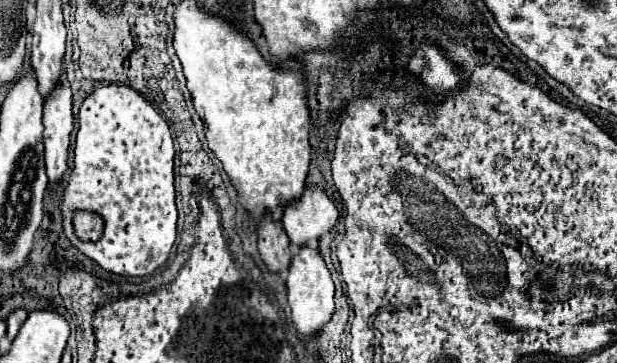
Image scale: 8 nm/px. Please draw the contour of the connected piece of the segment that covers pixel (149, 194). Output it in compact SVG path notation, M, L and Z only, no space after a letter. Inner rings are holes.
M109 84L97 88L85 98L79 110L79 130L75 142L75 166L71 172L71 182L65 188L63 228L67 238L85 256L95 260L109 272L123 276L147 276L161 268L171 252L177 236L177 208L175 208L175 188L173 188L173 138L167 122L157 114L157 110L133 88L123 84ZM75 210L95 212L103 218L103 234L97 242L83 242L73 232Z

